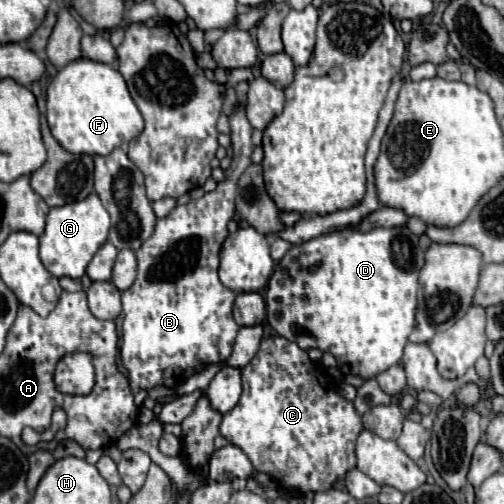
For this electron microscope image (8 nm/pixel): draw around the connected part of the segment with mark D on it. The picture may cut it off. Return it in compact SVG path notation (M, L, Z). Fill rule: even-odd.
M377 227L371 229L367 233L359 233L353 229L339 229L339 231L331 231L325 233L317 239L311 239L309 243L301 243L301 245L293 245L285 257L275 265L273 275L269 277L267 289L265 289L265 303L267 303L267 321L269 325L285 339L295 341L301 349L319 349L319 351L329 351L335 359L337 359L337 367L341 373L351 373L357 375L361 379L371 379L377 377L379 373L383 373L385 369L389 369L391 365L399 363L403 357L403 347L407 345L407 337L415 327L415 309L417 309L417 277L419 271L423 267L423 249L419 247L419 237L415 233L411 233L407 227Z

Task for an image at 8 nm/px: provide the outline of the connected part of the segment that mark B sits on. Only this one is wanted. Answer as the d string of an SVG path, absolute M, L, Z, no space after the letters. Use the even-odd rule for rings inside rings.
M243 105L237 107L231 123L233 157L225 179L217 189L187 205L177 205L167 217L157 219L155 231L139 247L137 279L123 291L123 337L121 361L133 391L153 389L157 385L181 385L207 365L227 361L239 325L233 319L235 293L229 291L217 275L219 251L225 241L227 223L235 215L235 193L241 173L251 165L251 131Z

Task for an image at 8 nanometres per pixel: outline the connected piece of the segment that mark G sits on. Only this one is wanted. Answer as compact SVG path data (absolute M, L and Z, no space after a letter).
M91 193L83 201L69 203L63 207L53 207L47 213L45 233L39 237L39 257L45 269L55 277L73 277L79 279L85 275L85 269L97 249L107 241L109 235L109 213L101 205L101 199Z

